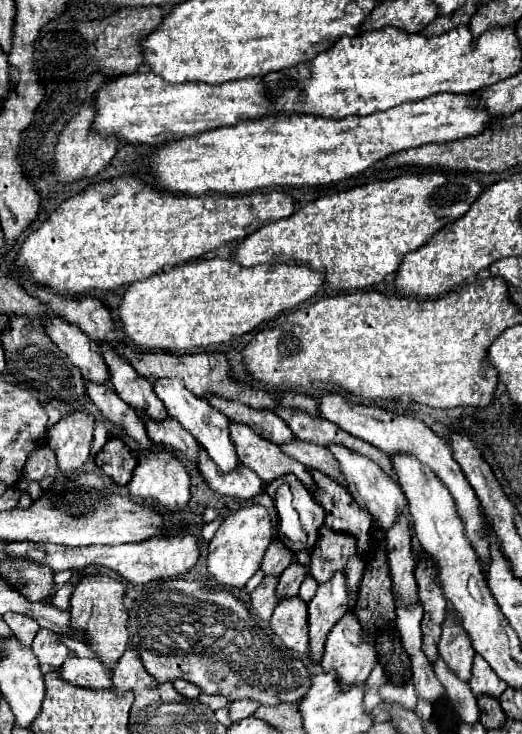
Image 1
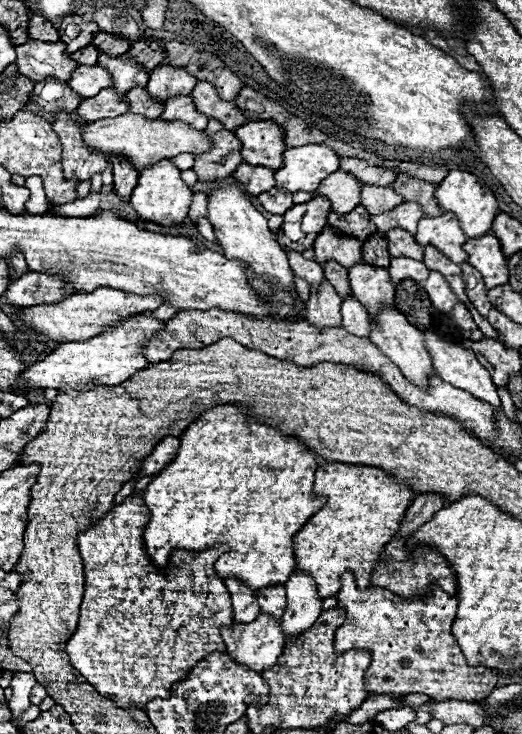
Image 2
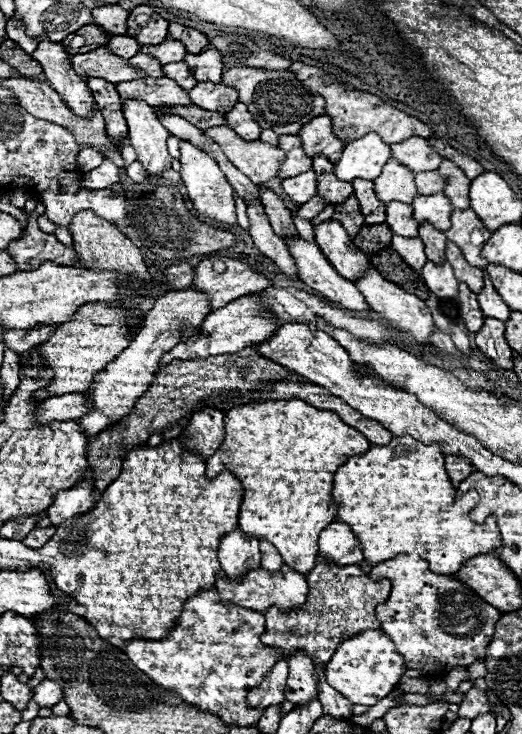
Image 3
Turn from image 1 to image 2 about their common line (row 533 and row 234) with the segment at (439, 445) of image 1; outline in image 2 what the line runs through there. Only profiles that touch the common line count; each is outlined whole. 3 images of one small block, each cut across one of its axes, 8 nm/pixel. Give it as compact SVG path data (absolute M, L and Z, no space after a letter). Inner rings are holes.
M452 170L448 172L448 176L436 186L434 190L434 198L436 198L436 204L444 210L444 212L452 212L456 214L458 222L460 222L460 228L464 230L464 234L468 238L480 238L484 234L490 232L492 228L492 220L494 216L498 214L498 202L496 198L492 196L490 188L482 186L478 182L478 176L470 174L470 172L462 172L462 170Z

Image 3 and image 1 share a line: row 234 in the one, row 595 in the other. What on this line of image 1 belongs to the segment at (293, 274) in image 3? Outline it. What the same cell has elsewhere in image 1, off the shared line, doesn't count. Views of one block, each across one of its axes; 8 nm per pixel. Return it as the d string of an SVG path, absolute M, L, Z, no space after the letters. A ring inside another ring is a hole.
M266 576L262 580L262 584L250 594L252 600L252 612L260 618L260 620L270 620L274 608L278 606L278 596L276 596L276 586L278 586L278 578Z

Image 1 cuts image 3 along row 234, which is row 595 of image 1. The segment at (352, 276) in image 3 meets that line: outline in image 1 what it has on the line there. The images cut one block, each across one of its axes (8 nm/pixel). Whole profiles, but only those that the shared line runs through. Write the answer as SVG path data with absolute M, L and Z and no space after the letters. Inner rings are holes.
M336 572L330 582L320 584L316 596L308 604L310 622L310 654L318 662L324 654L324 642L332 626L350 610L344 572Z

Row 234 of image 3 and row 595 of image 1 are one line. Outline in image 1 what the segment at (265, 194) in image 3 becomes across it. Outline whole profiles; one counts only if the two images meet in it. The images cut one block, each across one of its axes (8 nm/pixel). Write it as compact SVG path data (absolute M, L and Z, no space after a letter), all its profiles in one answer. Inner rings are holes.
M292 562L284 570L284 574L280 576L280 582L278 582L278 588L276 588L278 596L280 598L298 596L298 588L304 582L304 578L306 578L306 568L302 564L298 564L298 562Z

